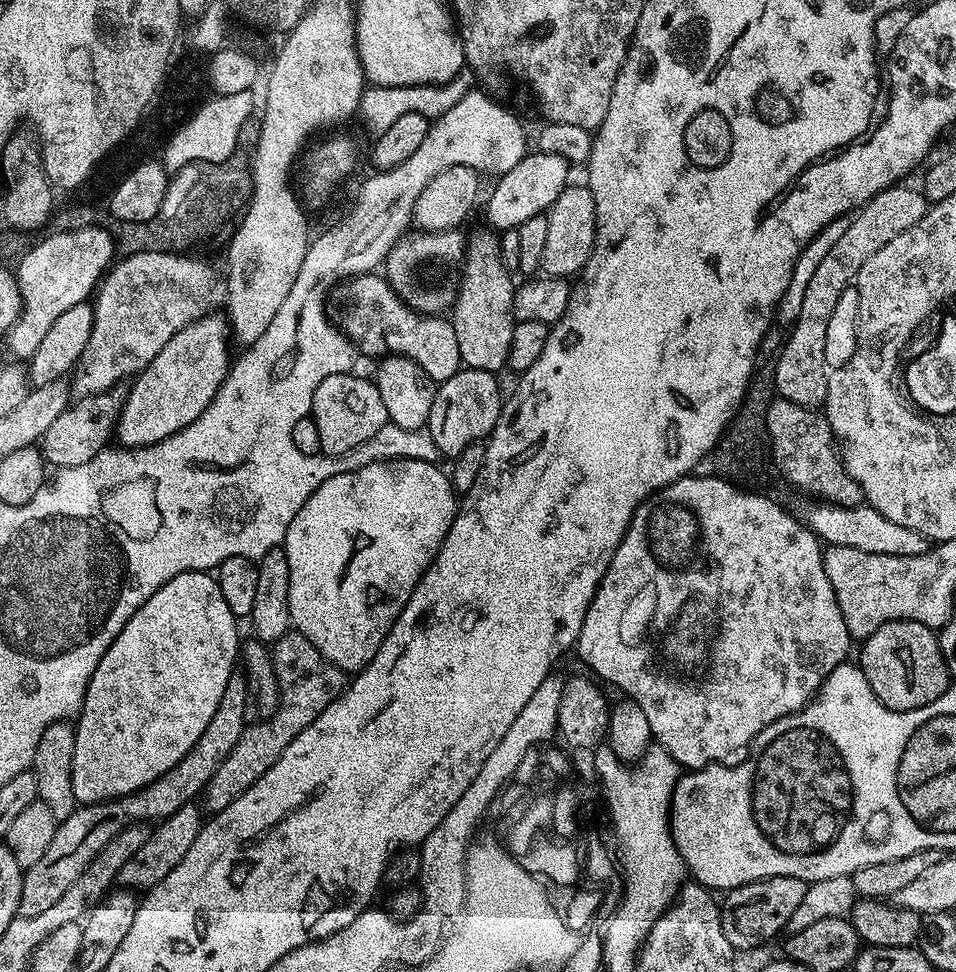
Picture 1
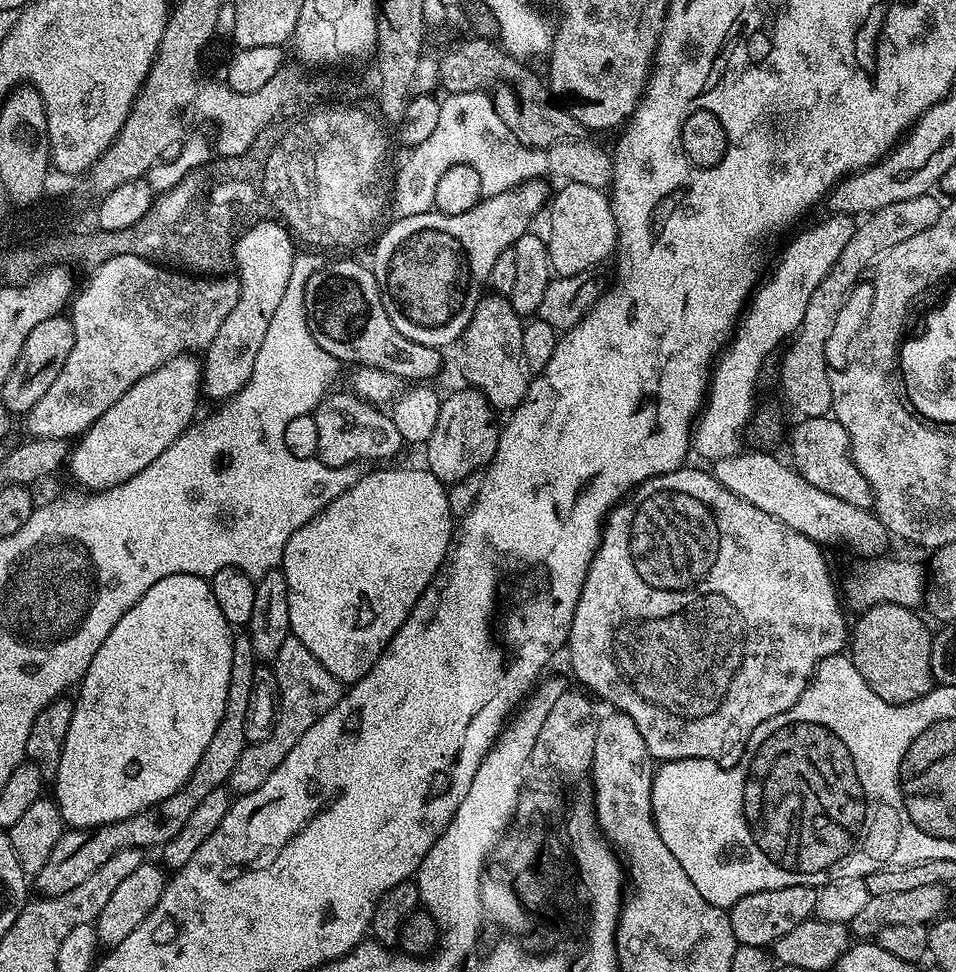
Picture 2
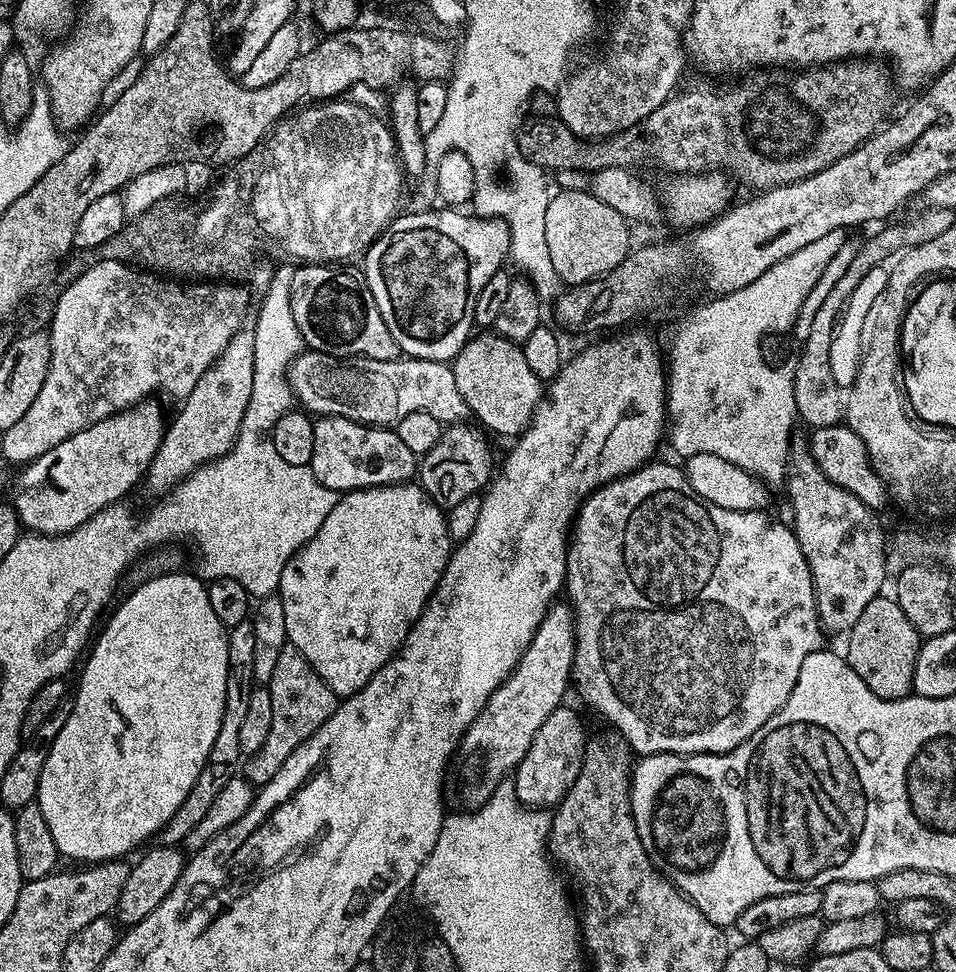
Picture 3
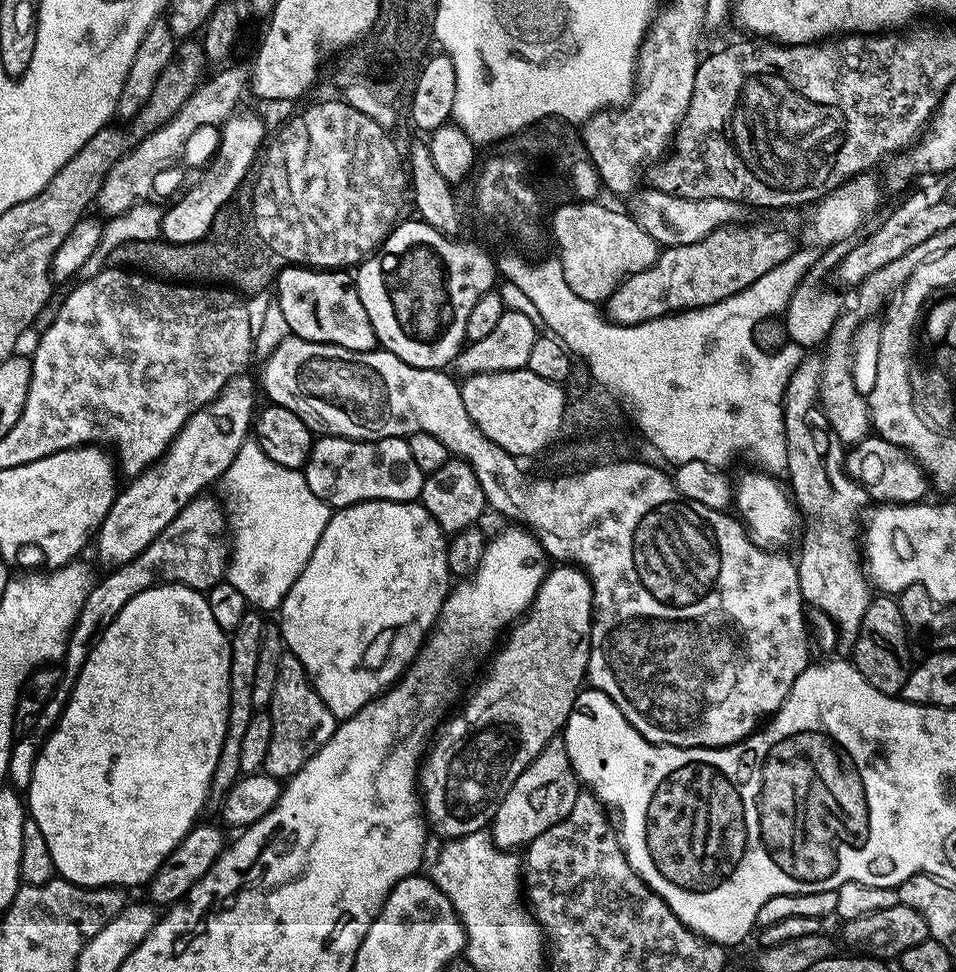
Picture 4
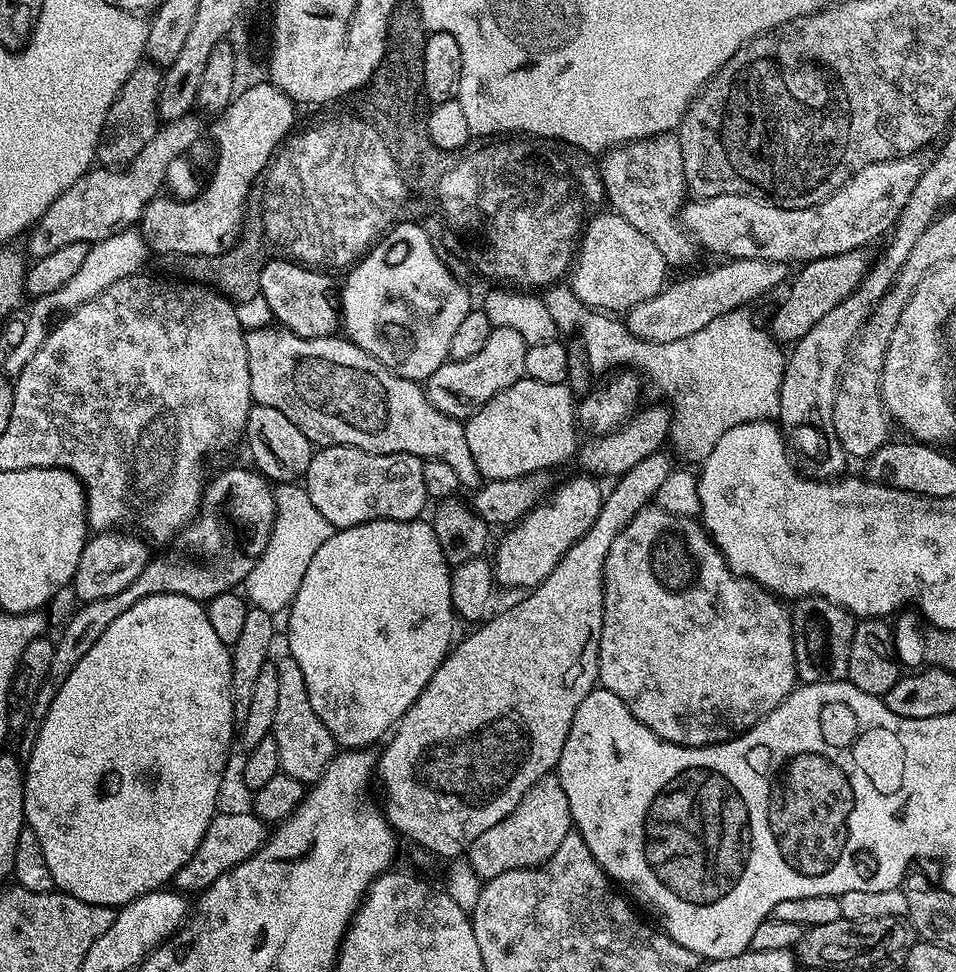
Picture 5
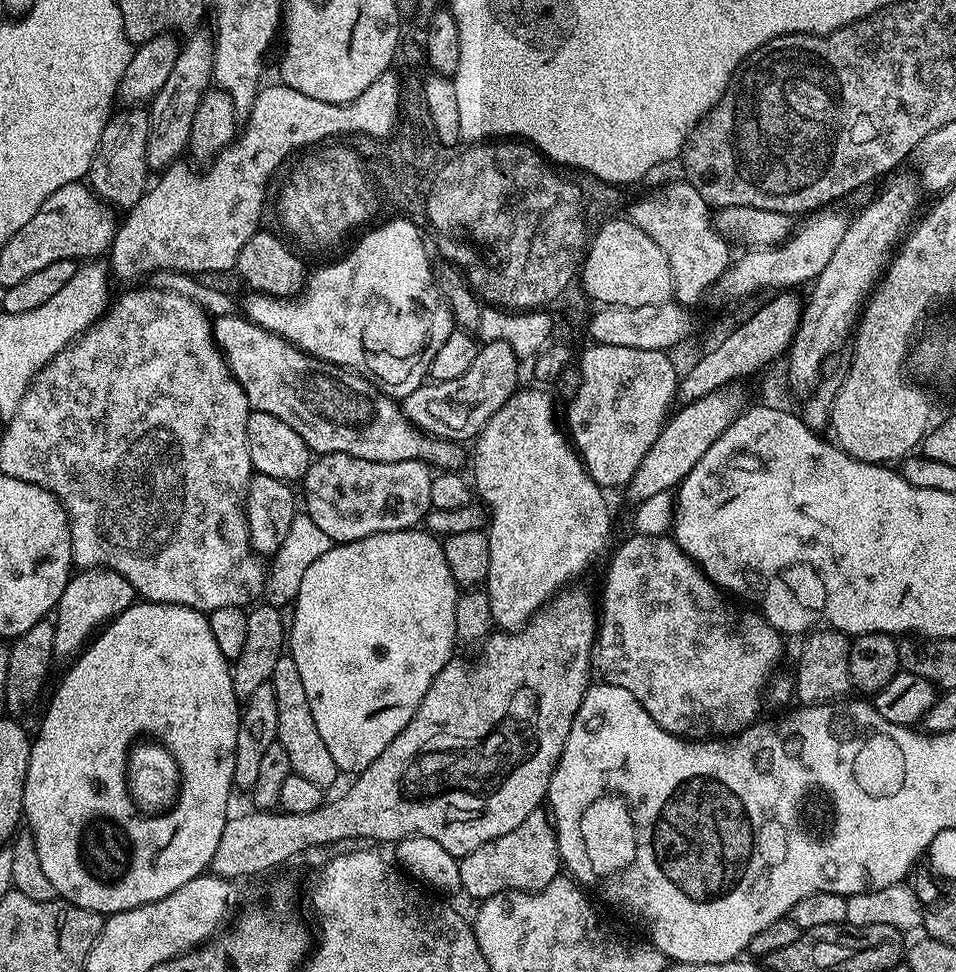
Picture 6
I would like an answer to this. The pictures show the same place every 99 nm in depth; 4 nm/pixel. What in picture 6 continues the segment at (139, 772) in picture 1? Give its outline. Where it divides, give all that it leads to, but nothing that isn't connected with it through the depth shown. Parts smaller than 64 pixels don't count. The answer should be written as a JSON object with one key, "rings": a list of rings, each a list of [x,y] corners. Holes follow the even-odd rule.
{"rings":[[[133,602],[69,664],[72,665],[69,666],[68,673],[61,678],[60,685],[57,686],[56,693],[53,694],[52,701],[49,702],[48,709],[45,710],[44,717],[40,720],[40,729],[34,732],[30,750],[30,766],[26,770],[22,816],[38,846],[38,858],[42,862],[42,870],[46,878],[50,878],[50,883],[53,884],[59,899],[101,914],[134,910],[134,906],[146,906],[150,902],[158,902],[174,894],[178,886],[186,886],[186,882],[205,875],[209,871],[214,858],[214,850],[218,850],[218,842],[222,840],[222,830],[228,825],[230,819],[228,803],[232,800],[232,792],[234,793],[232,779],[234,778],[234,758],[238,746],[238,722],[242,704],[234,694],[230,661],[224,657],[222,650],[218,650],[218,642],[214,642],[214,634],[210,631],[207,615],[190,606]],[[142,734],[164,736],[164,740],[168,740],[168,748],[176,752],[176,760],[180,760],[180,768],[184,768],[184,796],[180,796],[180,808],[176,808],[176,812],[172,812],[168,820],[140,820],[140,816],[132,812],[132,804],[124,800],[124,782],[120,781],[120,775],[126,770],[124,752],[126,746],[130,746],[130,742],[134,742],[134,738]]]}

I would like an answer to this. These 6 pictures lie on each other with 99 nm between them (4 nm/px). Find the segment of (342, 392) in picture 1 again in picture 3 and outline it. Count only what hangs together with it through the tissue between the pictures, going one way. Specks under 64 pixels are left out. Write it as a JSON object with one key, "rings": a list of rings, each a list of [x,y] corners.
{"rings":[[[321,416],[314,423],[312,473],[338,494],[379,484],[407,484],[417,475],[418,458],[391,427],[375,428],[341,416]]]}

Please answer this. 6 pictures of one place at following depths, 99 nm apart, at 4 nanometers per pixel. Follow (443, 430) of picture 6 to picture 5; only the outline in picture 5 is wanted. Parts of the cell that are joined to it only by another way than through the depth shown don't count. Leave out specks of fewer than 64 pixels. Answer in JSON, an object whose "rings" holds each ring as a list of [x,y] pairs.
{"rings":[[[493,327],[490,338],[486,338],[486,346],[465,360],[449,359],[426,381],[428,401],[442,414],[463,421],[472,415],[494,394],[506,390],[506,386],[514,386],[514,382],[525,379],[526,350],[529,345],[523,340],[518,330]]]}

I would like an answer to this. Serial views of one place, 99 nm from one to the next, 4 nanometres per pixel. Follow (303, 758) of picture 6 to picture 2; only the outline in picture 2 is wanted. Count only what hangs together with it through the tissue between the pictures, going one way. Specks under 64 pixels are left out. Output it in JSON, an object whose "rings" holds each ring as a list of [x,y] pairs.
{"rings":[[[291,635],[286,638],[286,642],[282,642],[282,650],[278,650],[276,660],[278,665],[280,664],[280,668],[278,667],[280,681],[278,724],[281,729],[285,728],[288,732],[277,730],[270,738],[244,747],[242,758],[238,758],[238,766],[234,766],[230,781],[231,791],[236,796],[245,796],[258,790],[258,786],[262,786],[262,782],[266,782],[266,778],[270,778],[270,774],[278,770],[282,758],[290,754],[296,740],[302,738],[302,734],[306,734],[306,730],[310,730],[310,726],[314,726],[314,722],[318,722],[322,714],[330,711],[342,695],[340,680],[334,678],[334,674],[330,674],[330,670],[326,670],[326,666],[322,666],[322,662],[318,662],[318,658],[310,654],[310,650],[306,650],[306,646],[302,646],[298,637]]]}

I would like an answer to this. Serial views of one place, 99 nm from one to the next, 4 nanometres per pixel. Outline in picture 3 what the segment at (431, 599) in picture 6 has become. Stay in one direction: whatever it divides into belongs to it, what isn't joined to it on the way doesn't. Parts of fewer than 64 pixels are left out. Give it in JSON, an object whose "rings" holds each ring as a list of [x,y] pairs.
{"rings":[[[419,483],[379,484],[373,488],[358,488],[355,492],[343,493],[337,499],[334,510],[330,510],[330,514],[326,514],[326,522],[322,522],[318,534],[314,534],[314,538],[310,538],[310,542],[303,544],[292,555],[290,562],[286,564],[286,570],[282,570],[278,595],[282,602],[282,608],[286,610],[288,643],[297,648],[302,654],[302,658],[306,658],[306,662],[310,662],[310,666],[314,666],[314,670],[320,675],[322,682],[326,682],[326,686],[330,686],[330,690],[334,690],[334,694],[338,698],[347,698],[355,692],[360,692],[362,686],[366,686],[366,682],[370,682],[370,678],[374,678],[374,674],[378,674],[378,670],[382,670],[382,666],[386,666],[386,662],[390,662],[404,645],[405,638],[418,622],[422,610],[428,605],[428,600],[434,594],[440,579],[443,578],[448,559],[452,557],[453,547],[454,541],[448,532],[448,517],[445,509],[434,503]]]}

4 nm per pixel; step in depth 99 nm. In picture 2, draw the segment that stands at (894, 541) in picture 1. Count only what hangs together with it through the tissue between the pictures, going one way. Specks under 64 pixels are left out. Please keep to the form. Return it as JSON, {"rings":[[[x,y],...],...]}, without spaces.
{"rings":[[[739,452],[726,458],[713,461],[712,473],[720,485],[726,486],[731,493],[738,494],[744,501],[758,507],[760,510],[770,514],[771,517],[778,518],[780,522],[786,523],[792,530],[797,530],[800,534],[806,535],[811,541],[821,546],[836,544],[838,542],[854,548],[858,553],[868,556],[864,558],[876,558],[883,555],[883,552],[890,541],[890,533],[879,516],[869,509],[851,506],[848,502],[842,501],[834,494],[827,494],[824,490],[819,490],[818,486],[811,485],[802,478],[800,472],[789,463],[785,464],[774,455],[766,452]]]}

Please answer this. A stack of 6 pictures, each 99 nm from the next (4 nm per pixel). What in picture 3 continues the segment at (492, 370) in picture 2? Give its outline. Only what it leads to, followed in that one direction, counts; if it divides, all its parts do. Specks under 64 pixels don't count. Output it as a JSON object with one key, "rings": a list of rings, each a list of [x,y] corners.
{"rings":[[[492,330],[473,335],[450,367],[469,413],[477,416],[489,433],[515,438],[527,428],[542,399],[542,381],[530,370],[523,347],[517,341],[507,340]]]}

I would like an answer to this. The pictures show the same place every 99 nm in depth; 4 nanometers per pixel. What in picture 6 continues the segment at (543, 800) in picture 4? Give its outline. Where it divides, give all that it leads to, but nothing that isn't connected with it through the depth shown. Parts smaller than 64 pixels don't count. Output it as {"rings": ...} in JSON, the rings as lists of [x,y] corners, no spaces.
{"rings":[[[538,810],[530,814],[530,818],[522,822],[522,826],[510,830],[510,834],[502,834],[502,838],[494,838],[486,842],[486,846],[478,846],[478,850],[463,856],[460,860],[460,887],[463,895],[473,896],[473,901],[479,902],[499,892],[537,892],[554,882],[554,878],[561,875],[561,872],[556,830],[552,827],[549,813]]]}

